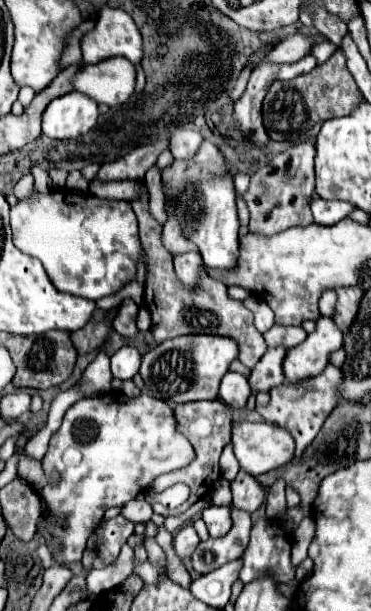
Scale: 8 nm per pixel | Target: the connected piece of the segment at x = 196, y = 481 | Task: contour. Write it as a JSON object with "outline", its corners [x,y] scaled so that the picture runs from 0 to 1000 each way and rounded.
{"outline":[[[542,655],[542,658],[504,658],[499,664],[477,664],[472,668],[472,674],[466,674],[466,681],[472,681],[472,691],[477,691],[477,704],[520,727],[520,733],[526,733],[526,753],[509,759],[509,763],[499,763],[499,766],[488,766],[488,769],[466,769],[466,773],[456,773],[456,776],[439,776],[439,779],[423,779],[418,786],[412,786],[412,799],[423,802],[423,805],[434,805],[434,802],[445,802],[445,799],[456,799],[456,795],[466,795],[466,792],[477,792],[477,789],[493,789],[493,792],[504,792],[509,799],[515,799],[515,809],[509,809],[509,815],[504,815],[504,822],[499,825],[488,825],[482,831],[472,831],[472,835],[456,835],[456,831],[445,831],[445,828],[434,828],[434,825],[418,825],[418,838],[423,841],[434,841],[434,845],[461,845],[461,841],[488,841],[488,838],[499,838],[509,828],[520,828],[536,815],[547,815],[547,812],[558,812],[569,802],[569,795],[596,782],[596,766],[590,766],[590,746],[596,746],[596,740],[601,740],[601,733],[623,723],[623,674],[617,674],[617,668],[601,661],[601,658],[590,658],[590,655]]]}

